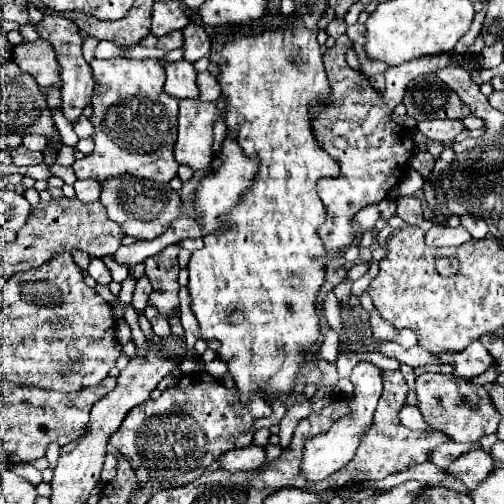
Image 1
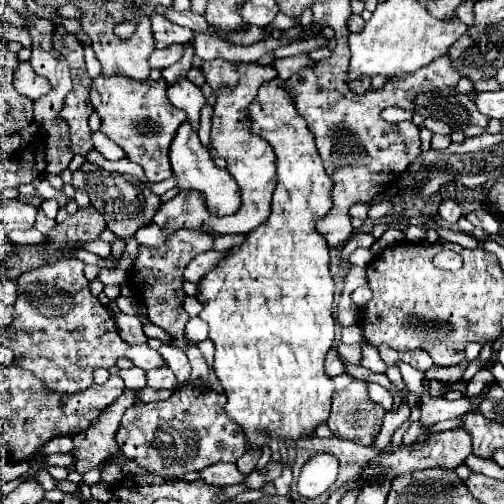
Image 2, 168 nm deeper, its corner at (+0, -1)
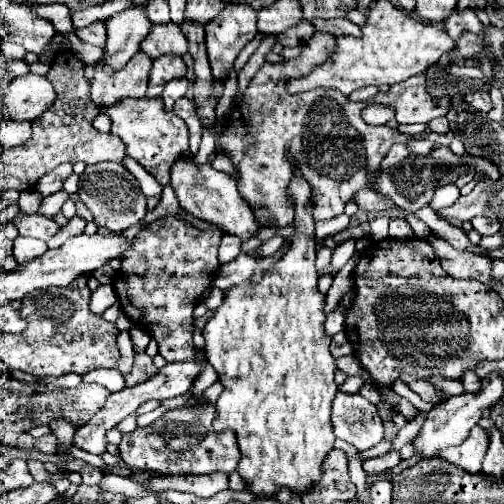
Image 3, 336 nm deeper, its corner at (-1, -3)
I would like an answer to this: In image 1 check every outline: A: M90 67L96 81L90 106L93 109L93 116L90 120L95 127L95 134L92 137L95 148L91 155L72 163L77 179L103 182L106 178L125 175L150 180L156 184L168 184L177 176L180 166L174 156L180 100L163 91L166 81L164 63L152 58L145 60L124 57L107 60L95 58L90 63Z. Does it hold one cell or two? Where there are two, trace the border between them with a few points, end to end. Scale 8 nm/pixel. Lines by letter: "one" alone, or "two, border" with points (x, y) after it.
A: one

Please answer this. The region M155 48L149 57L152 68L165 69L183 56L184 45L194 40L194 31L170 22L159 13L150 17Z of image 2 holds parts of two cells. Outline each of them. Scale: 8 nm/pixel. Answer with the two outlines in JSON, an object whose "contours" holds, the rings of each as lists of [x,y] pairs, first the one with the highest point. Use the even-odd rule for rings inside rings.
{"contours":[[[[159,13],[150,17],[154,43],[158,49],[164,49],[173,44],[188,44],[194,40],[194,31],[170,22],[166,16]]],[[[173,44],[166,46],[164,49],[158,49],[155,47],[153,53],[149,57],[149,65],[152,68],[165,69],[178,62],[183,56],[184,45]]]]}

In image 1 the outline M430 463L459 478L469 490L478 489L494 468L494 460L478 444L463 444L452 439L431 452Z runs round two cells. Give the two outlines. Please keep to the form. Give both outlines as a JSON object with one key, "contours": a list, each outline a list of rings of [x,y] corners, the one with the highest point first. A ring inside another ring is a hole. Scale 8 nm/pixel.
{"contours":[[[[450,439],[448,444],[440,444],[431,452],[430,463],[434,463],[439,469],[447,470],[455,459],[478,449],[478,447],[478,444],[463,444]]],[[[480,447],[455,459],[446,470],[450,476],[459,478],[469,490],[478,489],[483,480],[493,473],[494,460]]]]}

